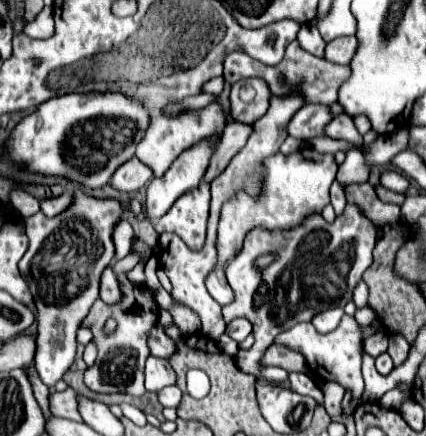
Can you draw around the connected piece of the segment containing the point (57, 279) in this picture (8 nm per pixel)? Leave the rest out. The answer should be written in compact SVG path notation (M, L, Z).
M76 192L74 204L56 218L46 218L42 212L38 212L26 220L30 246L18 266L36 302L38 336L34 366L46 386L54 386L74 362L76 332L90 306L98 298L102 270L114 258L112 228L120 220L120 216L120 202L98 200Z

